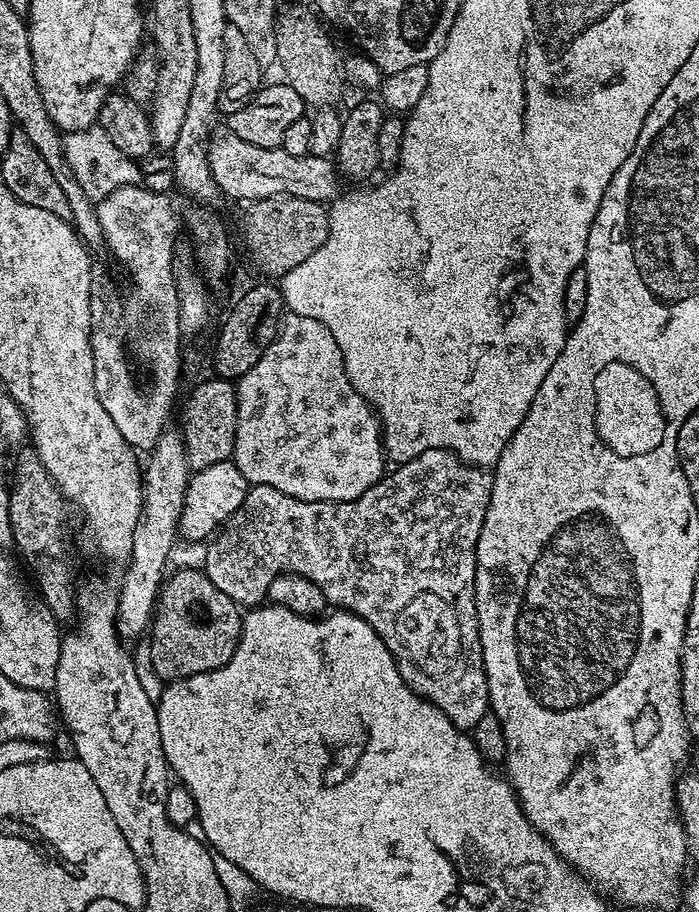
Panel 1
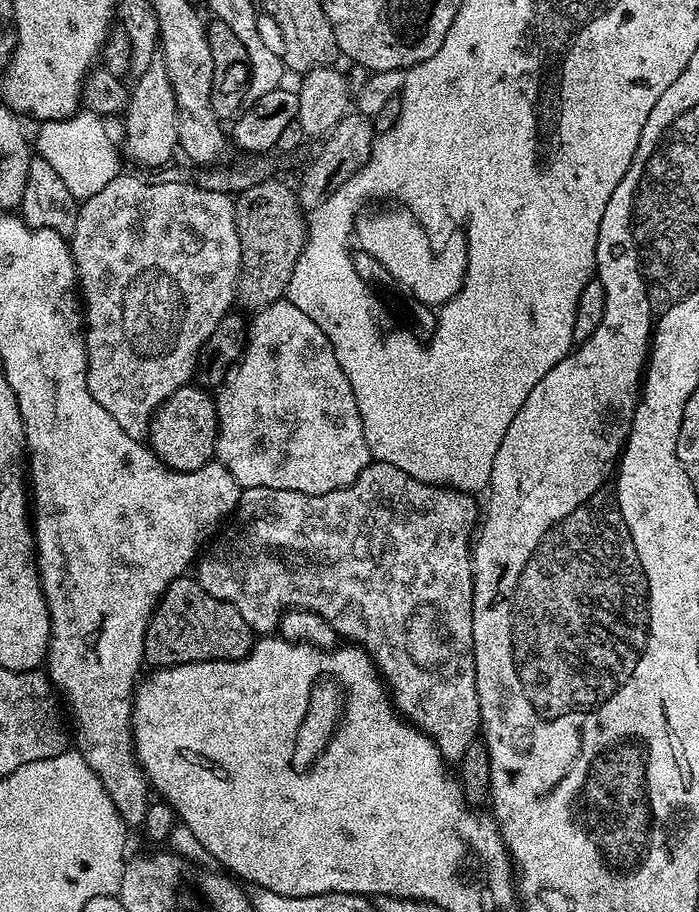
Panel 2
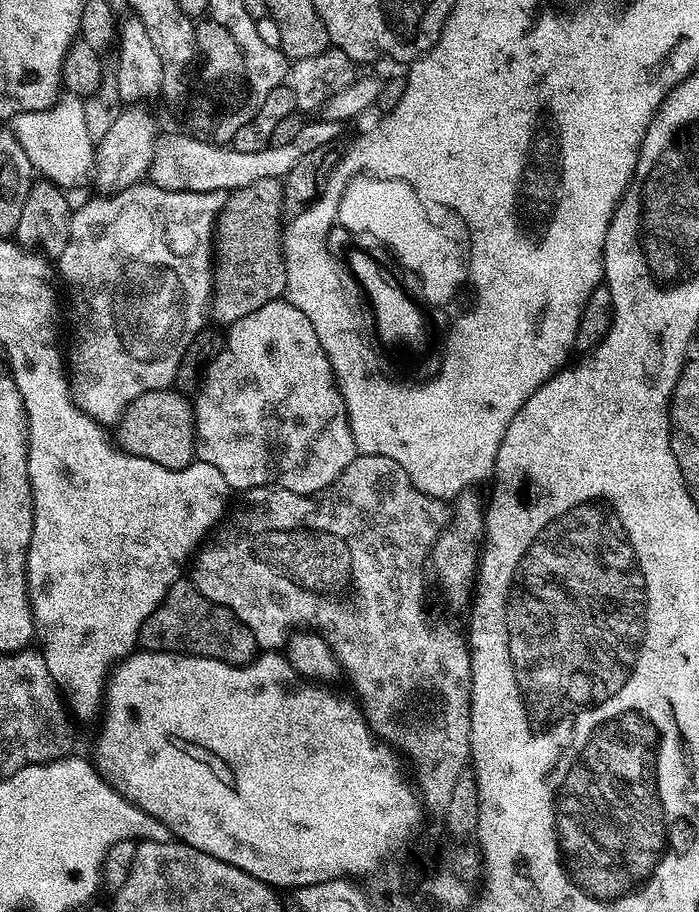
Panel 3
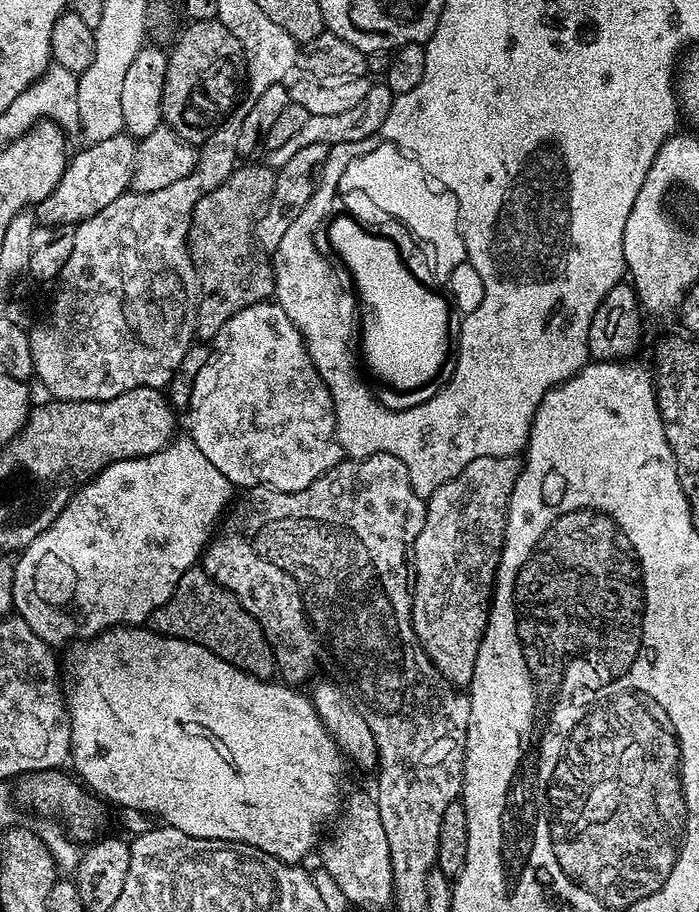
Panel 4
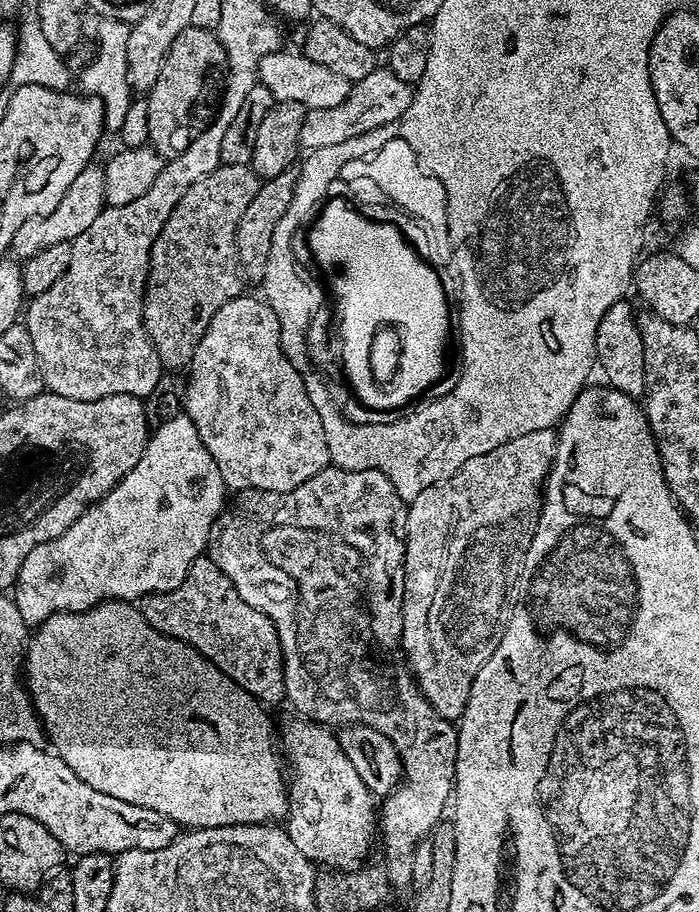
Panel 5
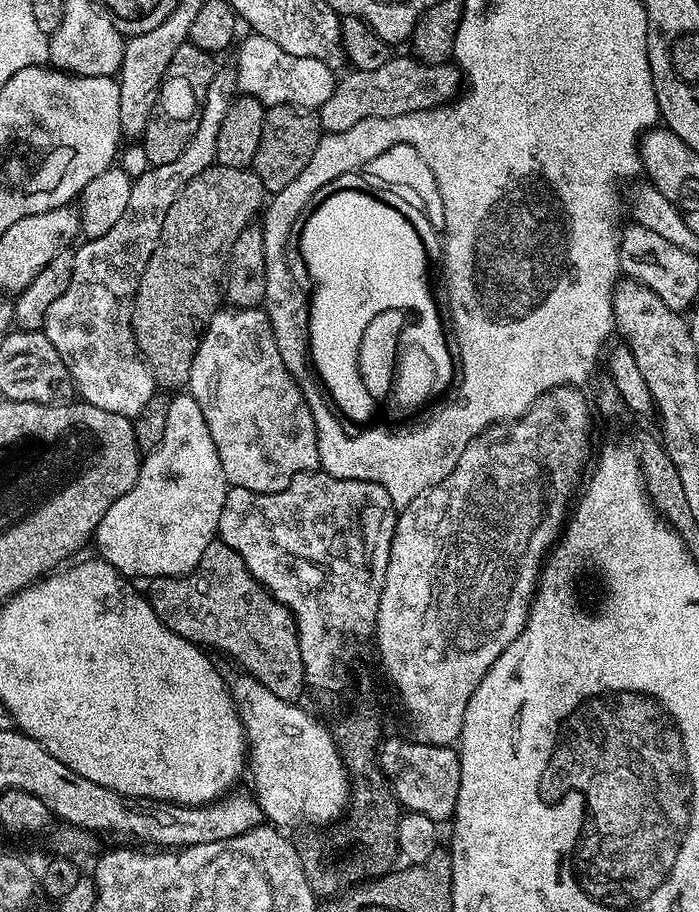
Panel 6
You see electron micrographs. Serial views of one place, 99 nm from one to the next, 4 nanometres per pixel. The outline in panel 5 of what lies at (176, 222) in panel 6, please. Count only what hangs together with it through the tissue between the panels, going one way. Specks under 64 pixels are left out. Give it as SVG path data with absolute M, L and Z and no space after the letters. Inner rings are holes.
M220 164L210 174L194 182L186 190L186 194L182 194L178 206L174 206L164 229L158 234L148 263L143 327L165 369L187 369L206 326L210 326L210 318L223 304L245 291L246 284L240 271L240 255L236 252L236 231L242 213L258 194L261 183L261 177L248 164Z

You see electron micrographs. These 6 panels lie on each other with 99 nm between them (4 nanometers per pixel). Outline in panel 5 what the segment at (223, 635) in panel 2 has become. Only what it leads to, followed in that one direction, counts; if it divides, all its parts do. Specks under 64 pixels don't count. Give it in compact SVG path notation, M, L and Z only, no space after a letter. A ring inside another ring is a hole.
M205 554L194 561L182 586L169 592L152 592L139 601L138 607L154 630L201 652L231 683L246 690L261 705L285 699L284 655L274 622L250 602L242 602L234 582L226 578L211 556Z

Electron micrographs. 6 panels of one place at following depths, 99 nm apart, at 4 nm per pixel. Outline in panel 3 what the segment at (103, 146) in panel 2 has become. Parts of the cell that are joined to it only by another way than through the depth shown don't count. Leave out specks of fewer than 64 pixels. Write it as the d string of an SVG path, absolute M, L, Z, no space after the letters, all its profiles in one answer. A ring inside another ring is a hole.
M63 93L46 110L34 111L32 118L22 118L22 138L17 138L35 171L65 190L80 185L93 173L95 141L86 125L85 101L72 93Z

